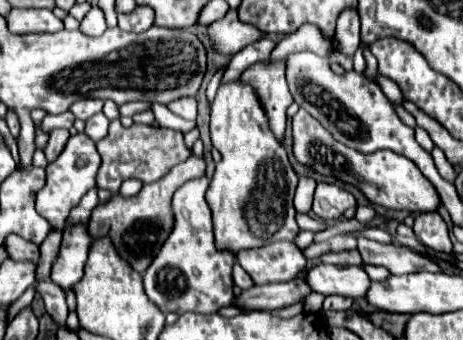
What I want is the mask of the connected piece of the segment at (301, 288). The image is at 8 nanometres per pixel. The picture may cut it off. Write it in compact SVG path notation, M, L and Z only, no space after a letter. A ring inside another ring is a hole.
M301 274L289 282L253 286L249 290L243 290L241 296L235 300L237 306L245 310L273 310L291 306L295 302L303 302L311 292L313 288L307 284L305 274Z

